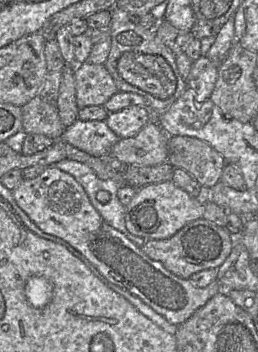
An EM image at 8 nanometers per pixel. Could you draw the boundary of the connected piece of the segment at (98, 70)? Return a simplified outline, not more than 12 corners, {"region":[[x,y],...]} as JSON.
{"region":[[77,64],[79,109],[104,105],[119,91],[104,64]]}

